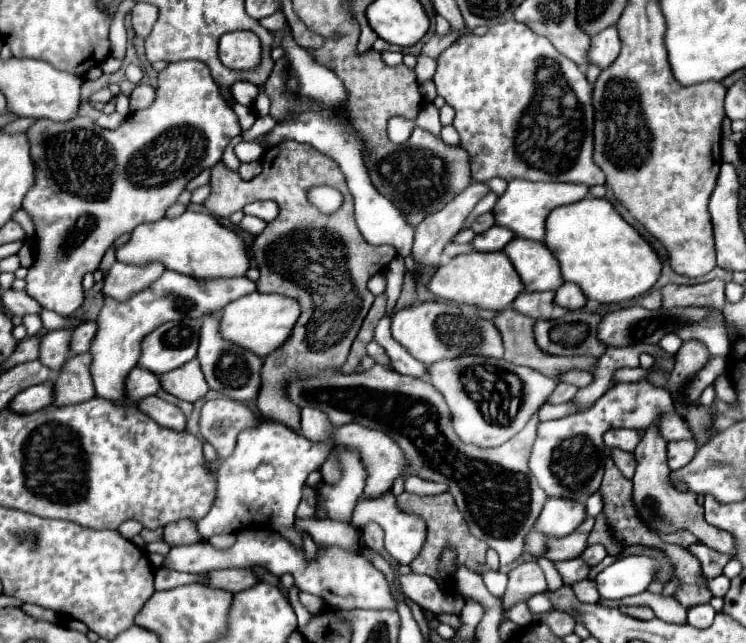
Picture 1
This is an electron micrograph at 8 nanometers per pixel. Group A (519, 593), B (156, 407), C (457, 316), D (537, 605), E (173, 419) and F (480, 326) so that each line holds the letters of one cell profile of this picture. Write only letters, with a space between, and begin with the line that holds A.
A
B E
C F
D

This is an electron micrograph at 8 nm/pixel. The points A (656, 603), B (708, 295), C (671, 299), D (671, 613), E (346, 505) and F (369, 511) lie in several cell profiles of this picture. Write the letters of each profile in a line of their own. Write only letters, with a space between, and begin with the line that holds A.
A D
B C
E
F

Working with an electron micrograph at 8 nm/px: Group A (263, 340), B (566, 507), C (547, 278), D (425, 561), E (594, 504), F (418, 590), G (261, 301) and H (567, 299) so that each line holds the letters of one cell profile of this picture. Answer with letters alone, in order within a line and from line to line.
A G
B
C
D
E
F
H

